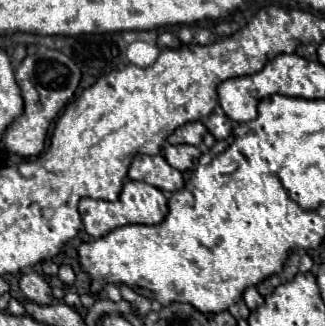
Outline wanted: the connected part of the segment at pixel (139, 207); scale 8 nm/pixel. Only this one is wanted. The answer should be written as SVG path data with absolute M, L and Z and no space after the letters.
M126 180L124 190L116 202L92 200L92 198L80 200L80 216L82 216L86 232L92 238L102 238L110 230L118 226L126 226L126 224L158 224L164 220L166 214L168 214L168 204L166 204L164 192L146 182L136 182L136 180Z

